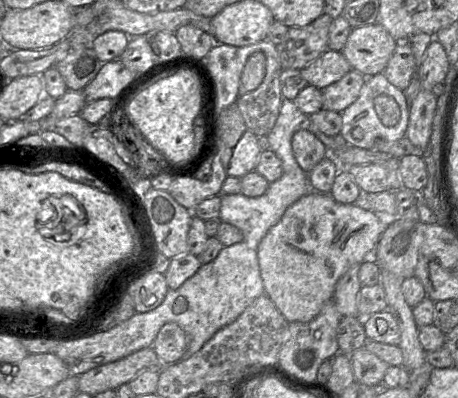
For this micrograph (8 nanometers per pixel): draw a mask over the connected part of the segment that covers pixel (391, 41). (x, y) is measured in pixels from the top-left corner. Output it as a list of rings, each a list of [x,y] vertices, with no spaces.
[[[379,23],[353,28],[341,52],[353,70],[365,77],[383,73],[398,42]]]

